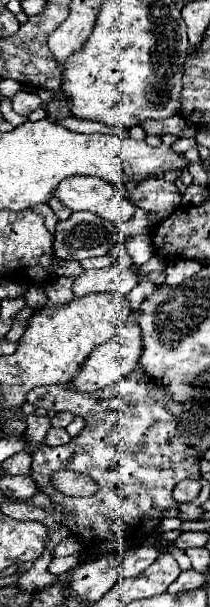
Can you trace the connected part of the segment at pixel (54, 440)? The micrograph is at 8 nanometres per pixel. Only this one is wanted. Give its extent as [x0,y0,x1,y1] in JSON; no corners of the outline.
[45,428,71,446]

